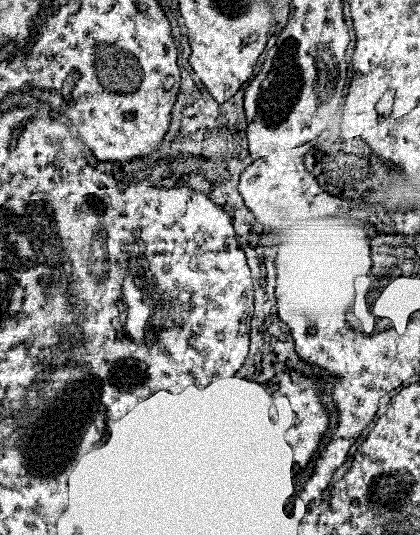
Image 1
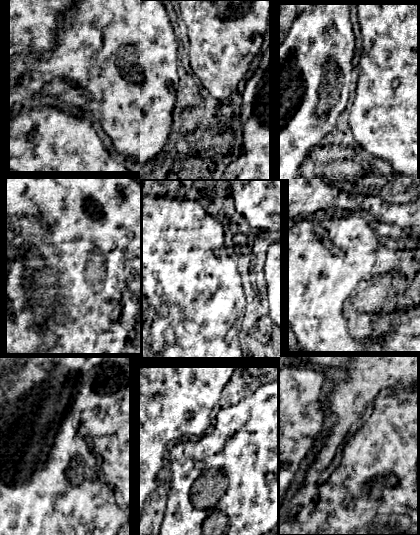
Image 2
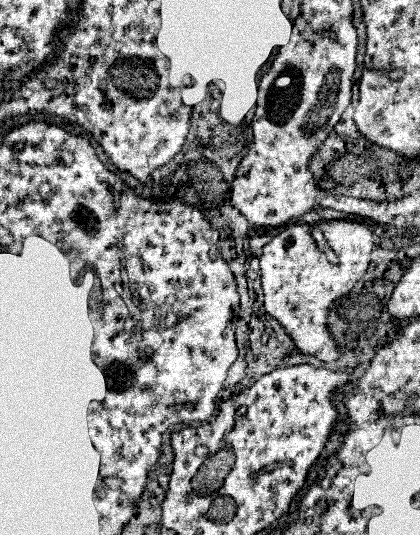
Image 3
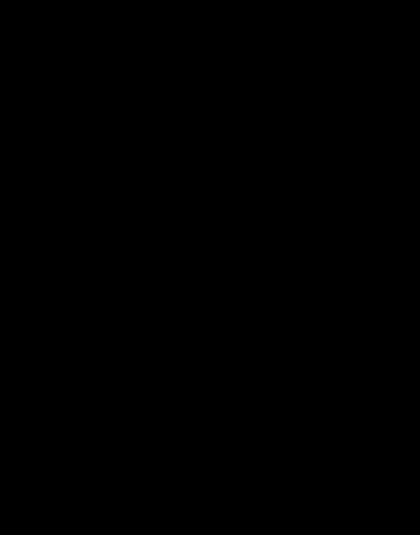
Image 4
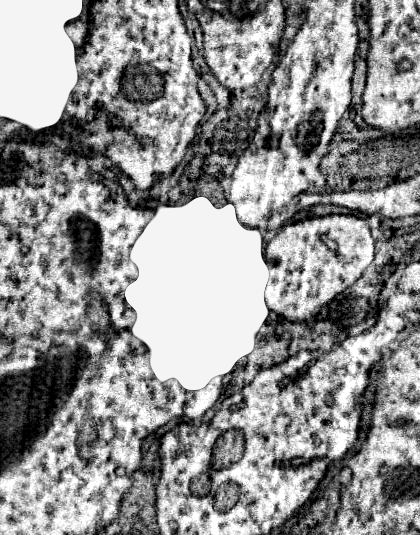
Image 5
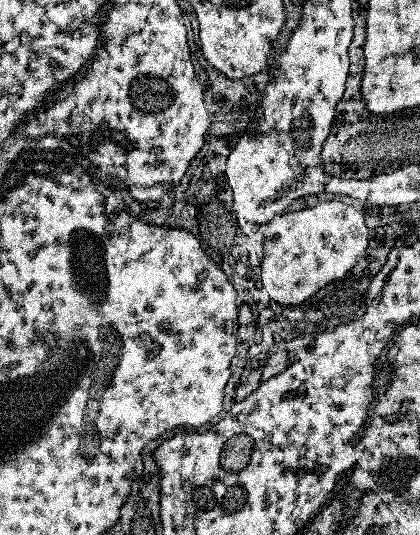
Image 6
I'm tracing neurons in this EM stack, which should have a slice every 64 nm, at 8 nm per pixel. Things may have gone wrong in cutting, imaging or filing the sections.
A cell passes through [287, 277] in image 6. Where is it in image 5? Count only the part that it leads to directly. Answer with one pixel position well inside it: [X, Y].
[301, 274]

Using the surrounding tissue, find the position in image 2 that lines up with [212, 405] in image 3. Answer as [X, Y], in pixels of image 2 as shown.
[208, 416]

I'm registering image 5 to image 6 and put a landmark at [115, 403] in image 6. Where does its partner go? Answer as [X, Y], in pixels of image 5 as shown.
[110, 394]

